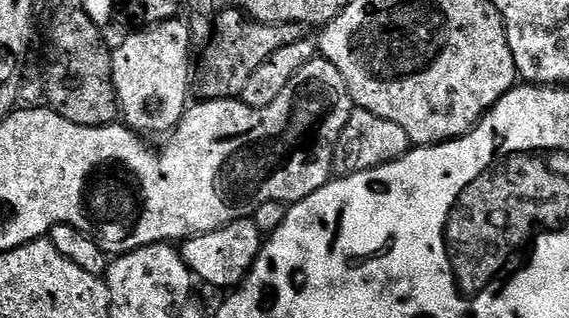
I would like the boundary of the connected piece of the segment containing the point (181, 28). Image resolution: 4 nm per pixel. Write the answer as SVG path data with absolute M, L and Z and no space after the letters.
M178 17L145 25L142 31L127 36L121 48L113 51L113 84L117 106L120 118L129 130L142 137L164 136L172 132L177 122L185 116L190 102L189 91L191 95L189 47L189 24L184 18Z

